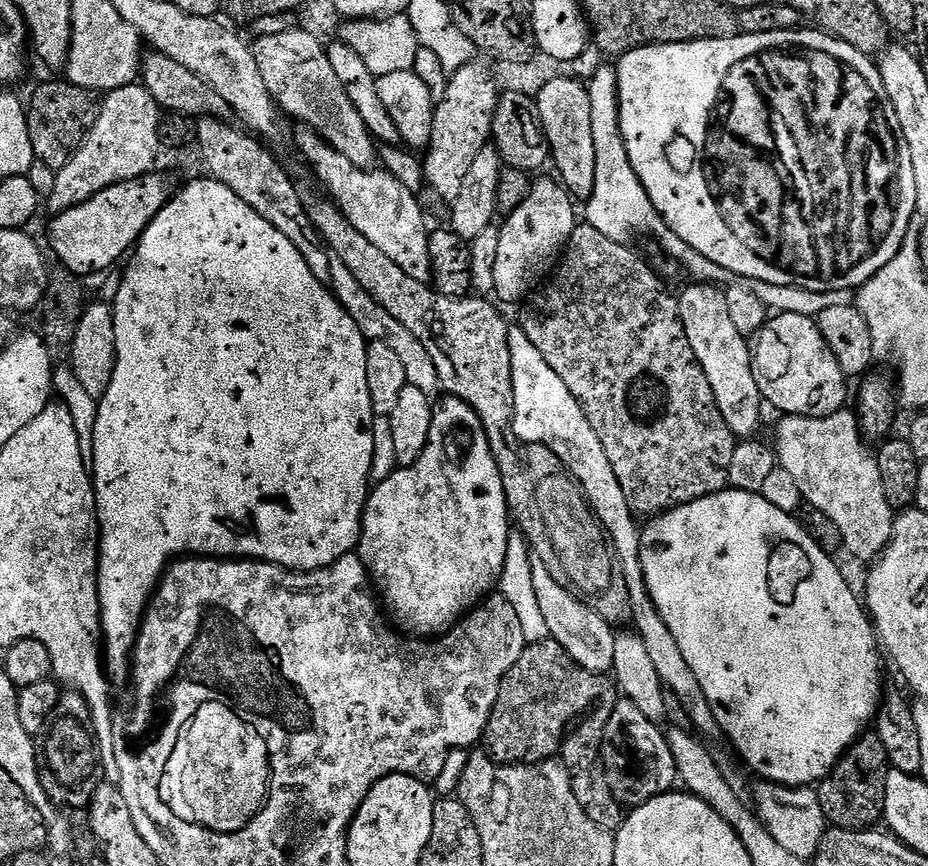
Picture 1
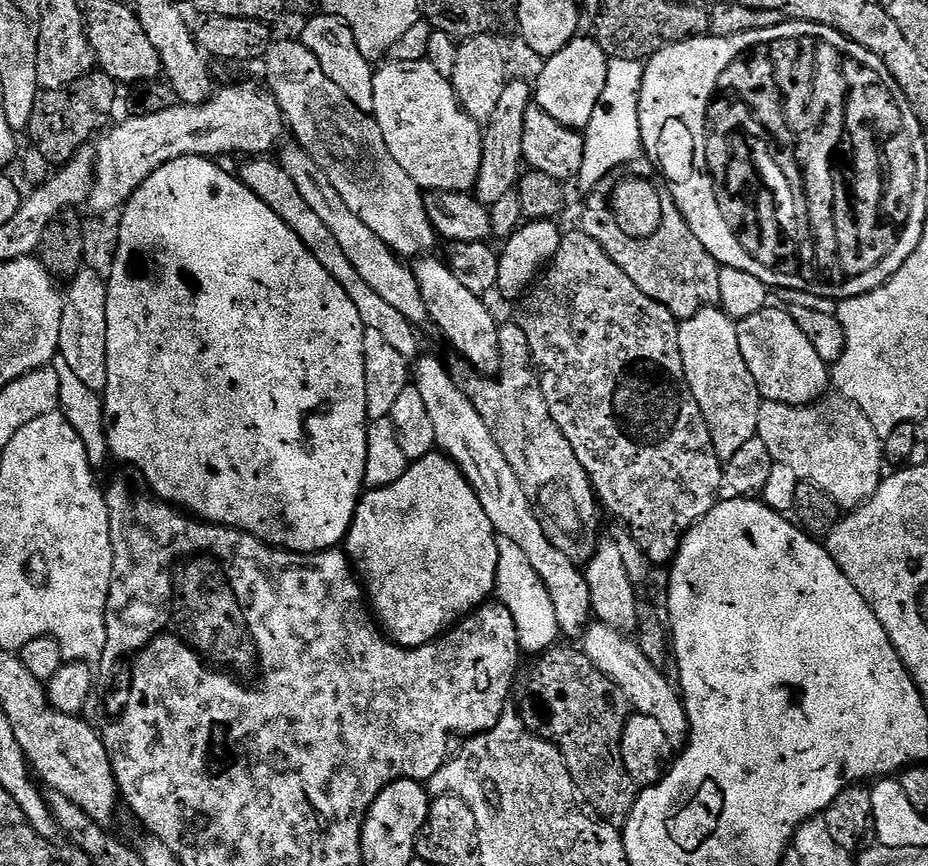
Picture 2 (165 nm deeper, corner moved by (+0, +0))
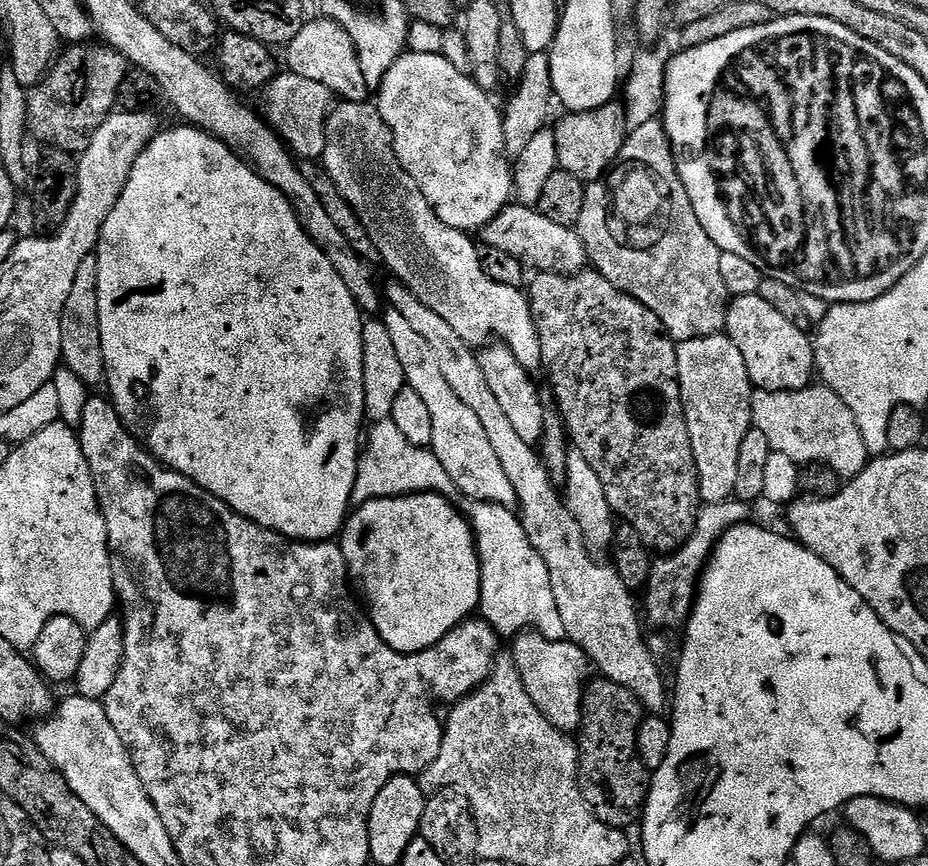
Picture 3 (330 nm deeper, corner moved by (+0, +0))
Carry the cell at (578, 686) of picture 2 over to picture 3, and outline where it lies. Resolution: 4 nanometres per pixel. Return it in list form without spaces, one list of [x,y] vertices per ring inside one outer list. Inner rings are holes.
[[[603,678],[587,685],[583,696],[581,731],[577,737],[579,750],[579,788],[586,806],[603,824],[621,830],[641,819],[648,801],[650,770],[636,755],[636,735],[644,721],[645,711],[626,690]]]

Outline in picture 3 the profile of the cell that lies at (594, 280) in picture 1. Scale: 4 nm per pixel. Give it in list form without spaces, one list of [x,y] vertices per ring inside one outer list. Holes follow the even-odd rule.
[[[595,270],[576,272],[572,276],[559,276],[553,272],[533,275],[527,285],[526,295],[542,346],[542,368],[543,371],[548,371],[548,376],[552,379],[552,392],[556,395],[556,404],[560,407],[558,412],[570,437],[571,447],[580,452],[582,458],[590,462],[590,466],[594,466],[594,474],[598,474],[598,482],[602,482],[602,490],[606,490],[606,502],[610,502],[613,513],[634,529],[645,546],[656,554],[675,552],[690,538],[702,507],[698,490],[698,470],[694,466],[690,430],[686,426],[686,414],[682,406],[676,357],[677,345],[665,333],[662,322],[658,314],[654,314],[654,310],[642,306],[642,302],[638,302],[630,294],[618,290],[618,286],[614,286],[604,275]]]

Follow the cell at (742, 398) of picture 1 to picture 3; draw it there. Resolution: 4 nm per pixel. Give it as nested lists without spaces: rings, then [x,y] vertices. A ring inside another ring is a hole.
[[[726,335],[694,338],[676,350],[678,378],[694,466],[698,470],[698,490],[704,504],[733,499],[738,486],[738,446],[752,428],[753,386],[746,362],[738,346]]]

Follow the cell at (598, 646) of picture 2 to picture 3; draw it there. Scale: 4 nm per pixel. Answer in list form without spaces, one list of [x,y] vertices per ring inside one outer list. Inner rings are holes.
[[[391,282],[392,284],[383,285],[382,296],[386,301],[388,308],[393,308],[398,310],[398,314],[402,314],[402,318],[406,318],[406,323],[411,326],[415,332],[429,346],[431,346],[433,353],[438,361],[438,367],[442,370],[442,375],[446,377],[446,383],[451,386],[454,390],[454,394],[458,394],[458,398],[462,398],[462,402],[466,402],[466,406],[470,406],[470,410],[474,410],[474,414],[478,414],[478,422],[482,422],[482,430],[486,430],[486,438],[490,438],[490,446],[494,446],[494,454],[498,454],[498,462],[502,462],[502,470],[506,470],[506,478],[510,478],[510,486],[514,486],[514,494],[516,495],[516,503],[519,508],[519,518],[520,525],[526,530],[526,534],[530,538],[532,543],[532,548],[538,550],[538,554],[542,558],[542,562],[546,562],[546,566],[550,570],[550,590],[554,590],[554,602],[558,602],[558,614],[562,614],[562,626],[564,627],[564,635],[567,639],[571,640],[573,644],[579,644],[581,650],[588,655],[591,667],[596,668],[601,677],[610,682],[614,682],[618,686],[626,686],[626,690],[630,690],[630,694],[634,694],[634,698],[638,698],[638,702],[644,708],[645,713],[648,714],[660,714],[669,707],[670,704],[670,688],[664,685],[664,676],[660,673],[660,668],[658,665],[657,657],[652,655],[652,652],[648,648],[648,642],[646,639],[646,632],[640,629],[640,620],[636,617],[636,608],[638,612],[638,600],[637,597],[622,584],[622,580],[618,573],[614,569],[611,563],[606,562],[606,564],[595,564],[592,561],[592,556],[594,556],[593,549],[588,547],[588,543],[584,540],[584,535],[582,530],[578,526],[578,522],[574,522],[574,518],[570,514],[568,507],[564,505],[561,493],[557,490],[557,487],[552,483],[551,477],[548,474],[548,468],[545,467],[541,453],[537,451],[533,445],[522,442],[522,438],[518,438],[518,433],[513,429],[512,424],[506,419],[506,413],[502,411],[501,404],[498,403],[498,398],[494,398],[493,392],[490,391],[490,385],[486,383],[486,378],[482,375],[482,366],[480,365],[480,357],[474,351],[473,345],[462,342],[462,338],[458,338],[458,334],[454,334],[454,329],[450,327],[450,322],[445,322],[439,314],[434,314],[434,310],[430,310],[430,306],[426,306],[416,297],[416,295],[411,292],[405,284],[399,282]]]

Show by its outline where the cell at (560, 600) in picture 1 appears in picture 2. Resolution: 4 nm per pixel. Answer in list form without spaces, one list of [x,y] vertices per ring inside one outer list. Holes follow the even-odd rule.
[[[421,355],[414,364],[414,386],[418,394],[422,394],[430,422],[434,422],[439,451],[449,456],[462,470],[497,533],[503,539],[517,544],[522,554],[530,558],[530,566],[534,566],[554,602],[556,617],[567,627],[569,624],[572,628],[583,629],[593,615],[590,590],[583,571],[573,560],[566,558],[566,554],[562,554],[562,550],[558,550],[550,538],[546,538],[546,530],[542,530],[540,518],[530,498],[526,498],[526,490],[522,490],[518,474],[514,474],[510,462],[506,462],[506,454],[498,450],[498,442],[494,442],[494,434],[490,434],[486,422],[482,422],[482,414],[474,410],[470,398],[466,398],[466,394],[462,394],[460,387],[452,380],[449,365],[444,365],[436,356]]]

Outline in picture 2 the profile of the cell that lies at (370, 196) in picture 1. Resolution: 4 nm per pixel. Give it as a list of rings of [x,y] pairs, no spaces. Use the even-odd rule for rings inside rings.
[[[428,254],[417,259],[414,273],[418,290],[422,290],[422,300],[428,307],[428,317],[431,323],[440,327],[440,332],[460,351],[459,355],[467,360],[482,376],[495,377],[502,368],[502,353],[500,351],[501,325],[496,324],[490,309],[479,296],[470,294],[458,278],[448,268],[443,259],[435,260],[435,255]]]

